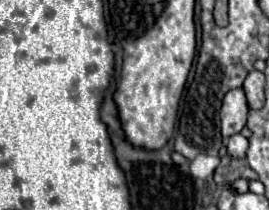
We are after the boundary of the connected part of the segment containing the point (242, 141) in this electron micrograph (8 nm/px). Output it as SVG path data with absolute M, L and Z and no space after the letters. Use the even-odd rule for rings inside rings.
M232 135L230 141L228 141L228 155L234 157L234 159L240 159L246 155L246 149L248 149L248 139L244 135Z

